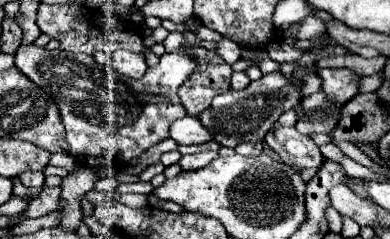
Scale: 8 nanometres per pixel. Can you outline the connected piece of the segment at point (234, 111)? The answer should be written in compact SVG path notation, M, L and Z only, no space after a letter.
M271 72L251 82L245 90L231 90L213 98L213 104L199 116L203 126L221 146L235 148L241 142L261 142L275 120L301 102L301 88L295 86L283 72Z

